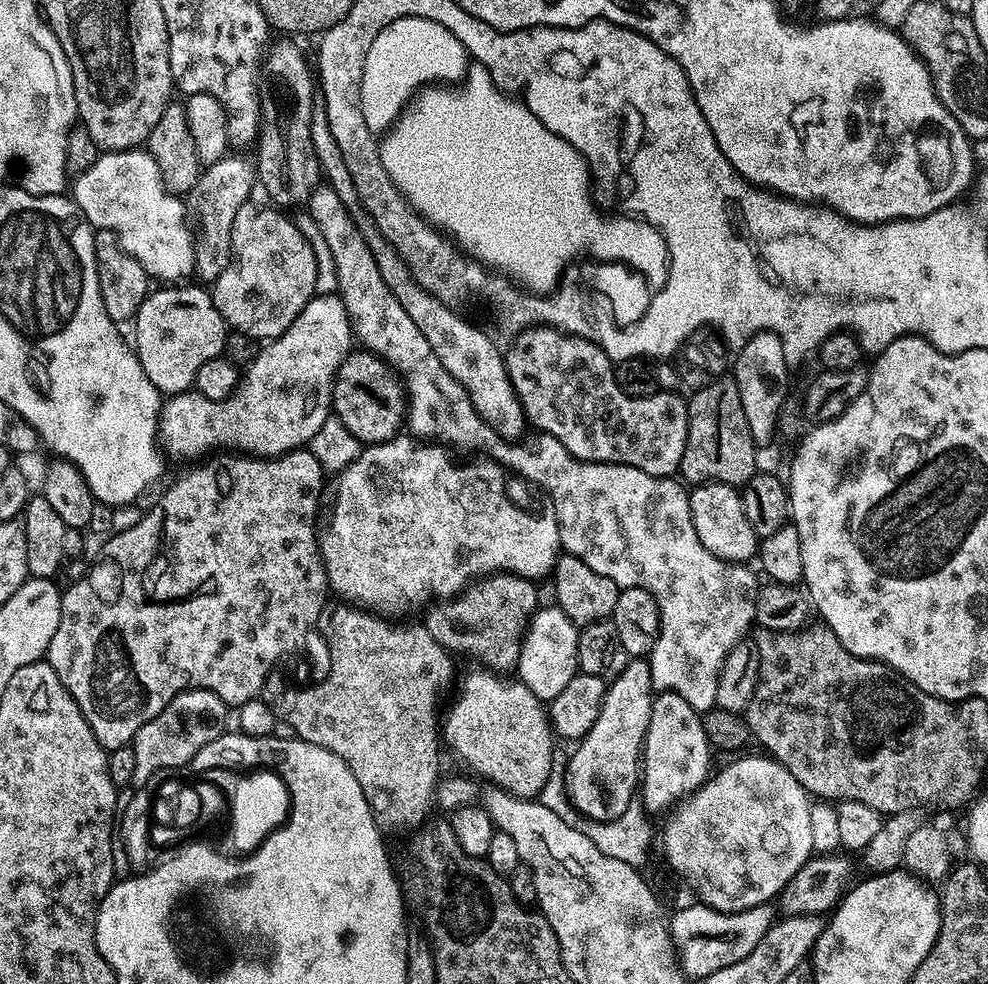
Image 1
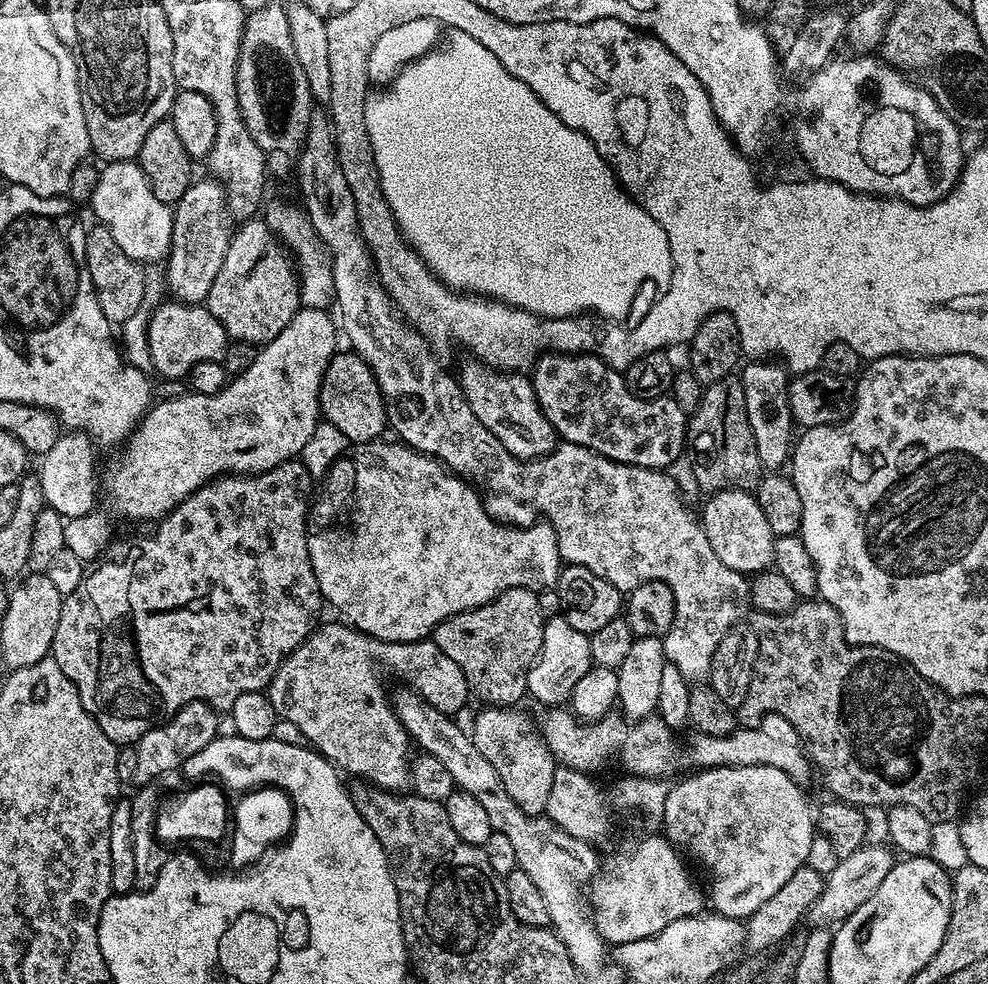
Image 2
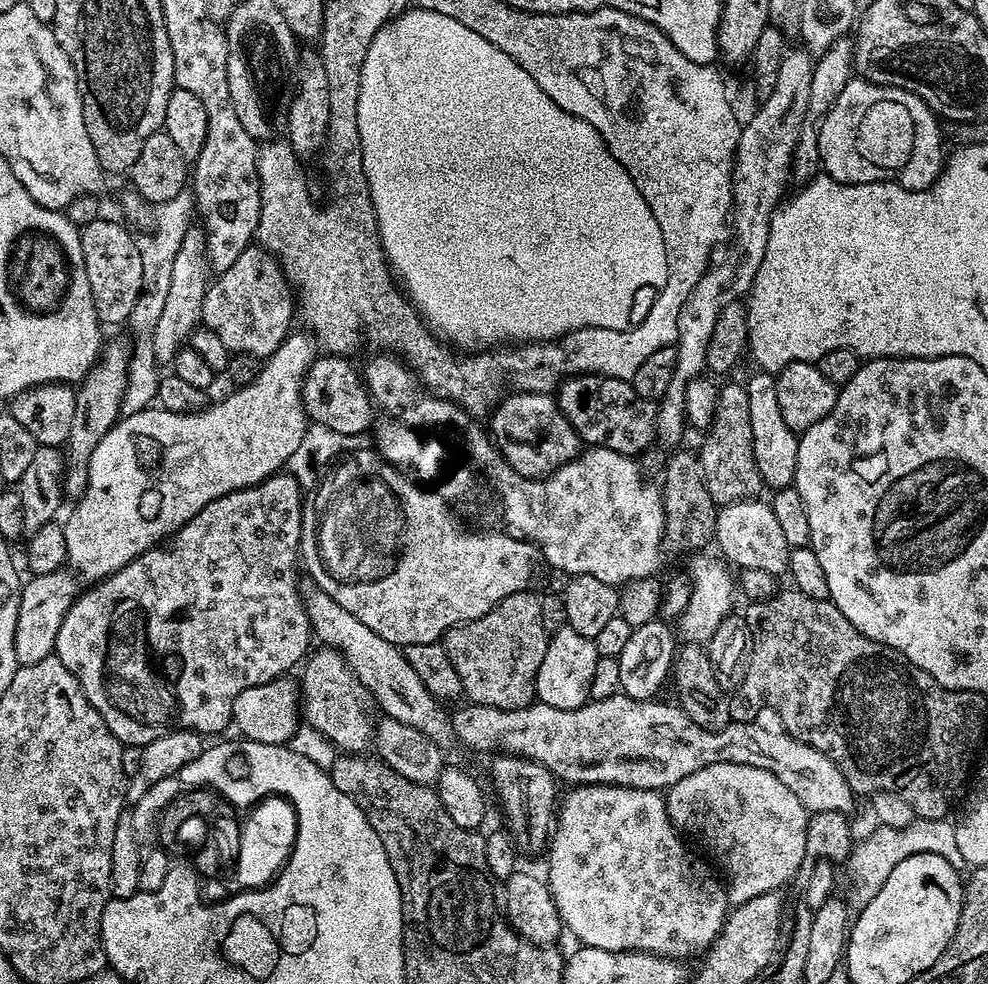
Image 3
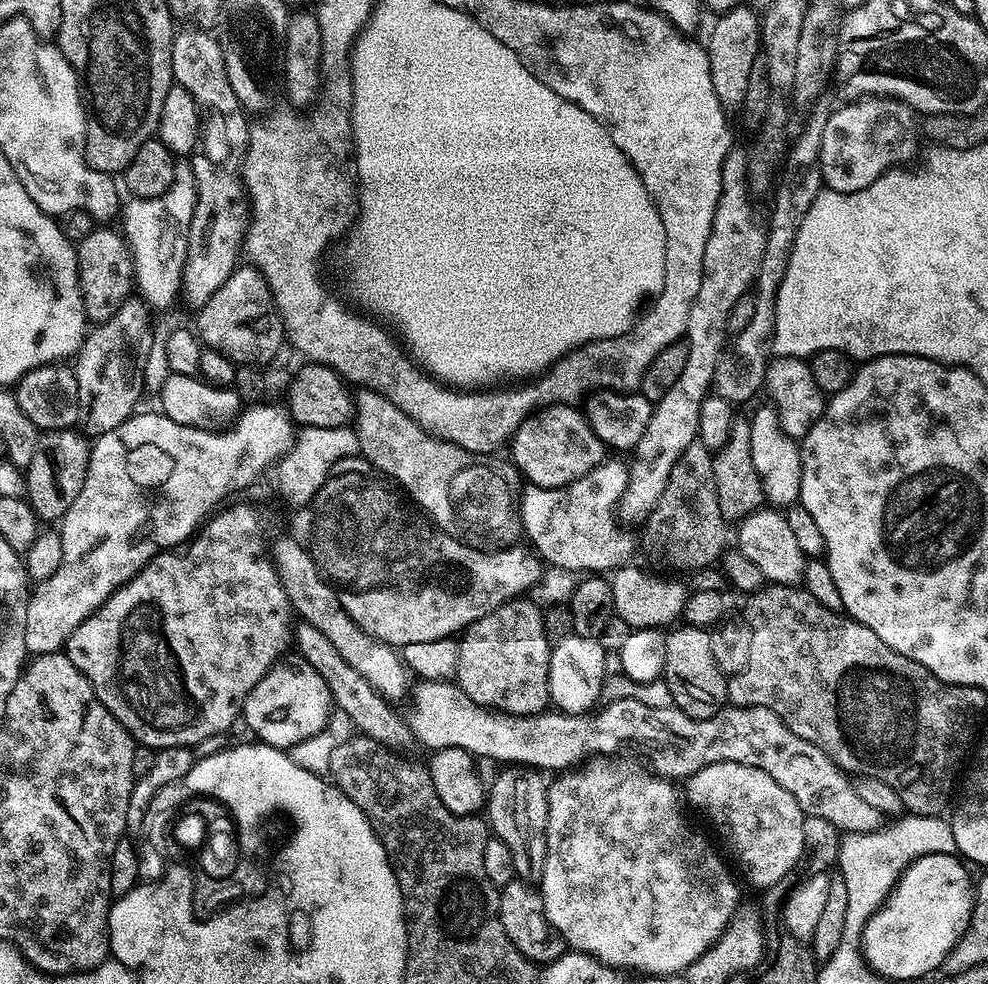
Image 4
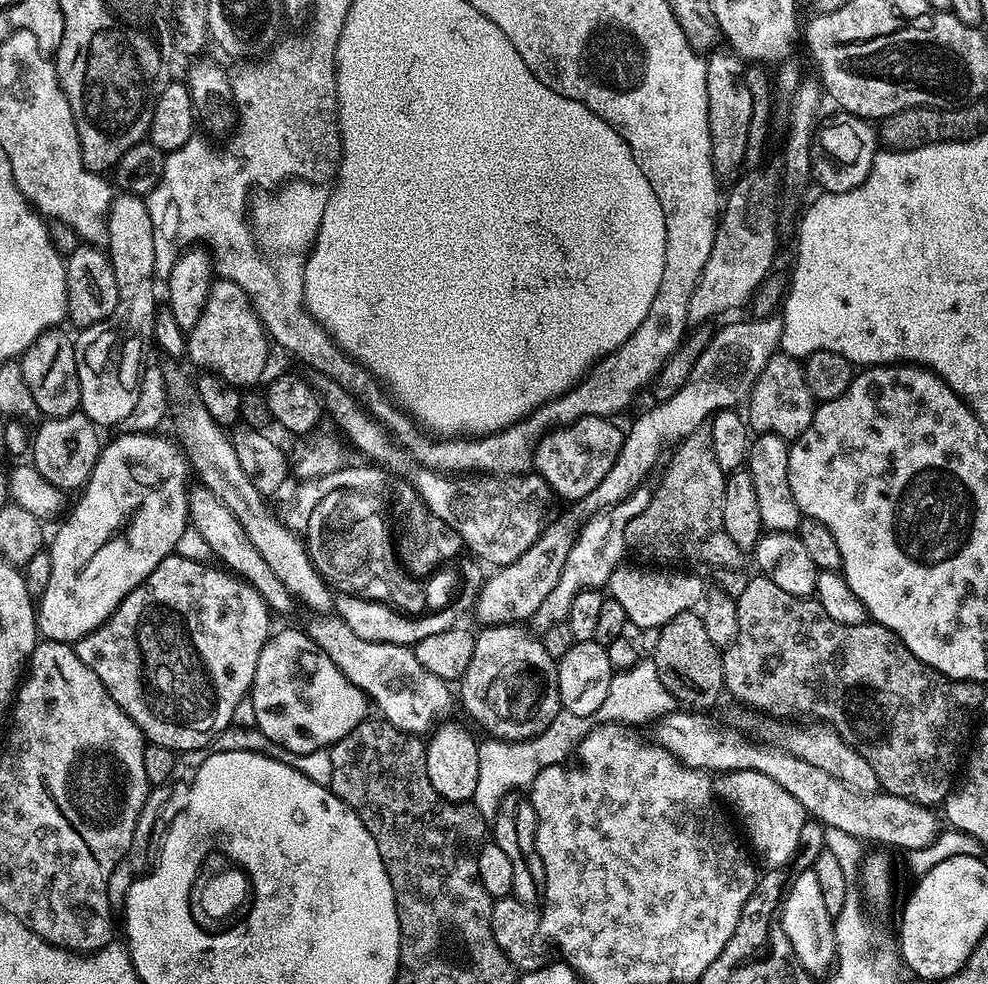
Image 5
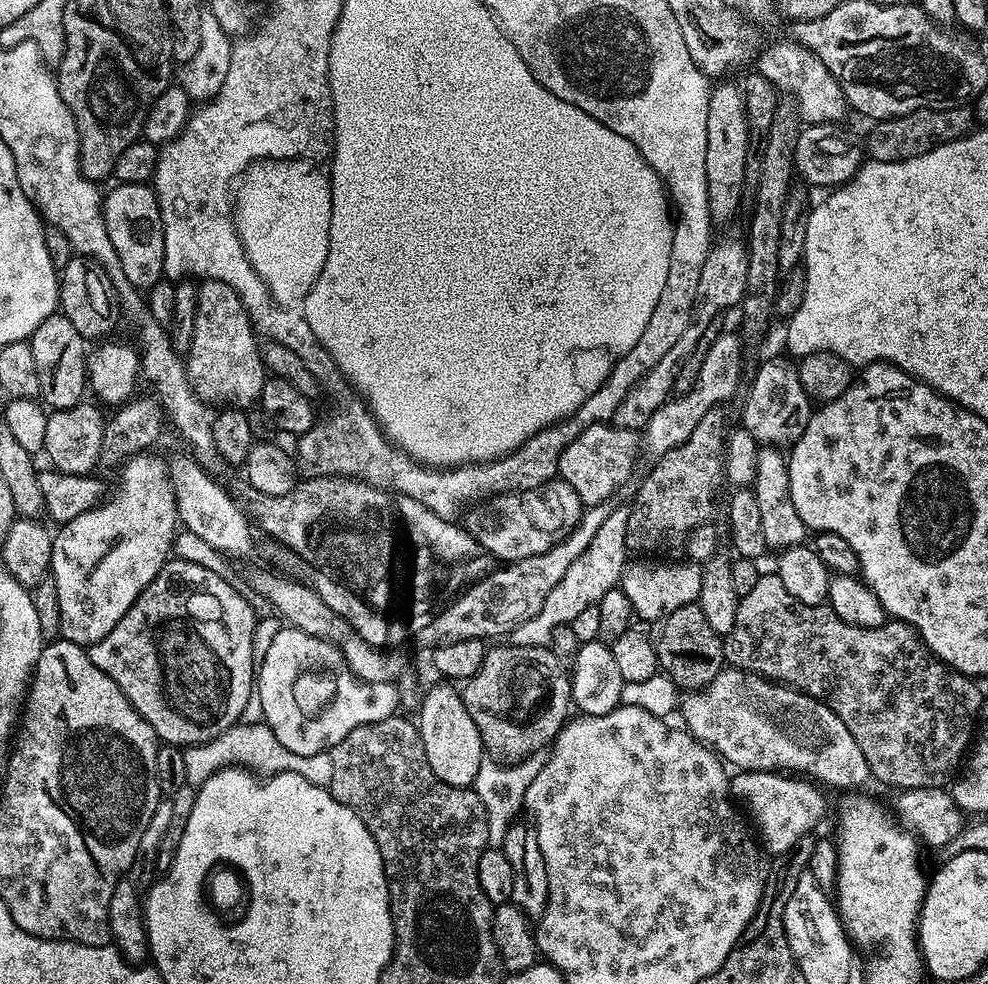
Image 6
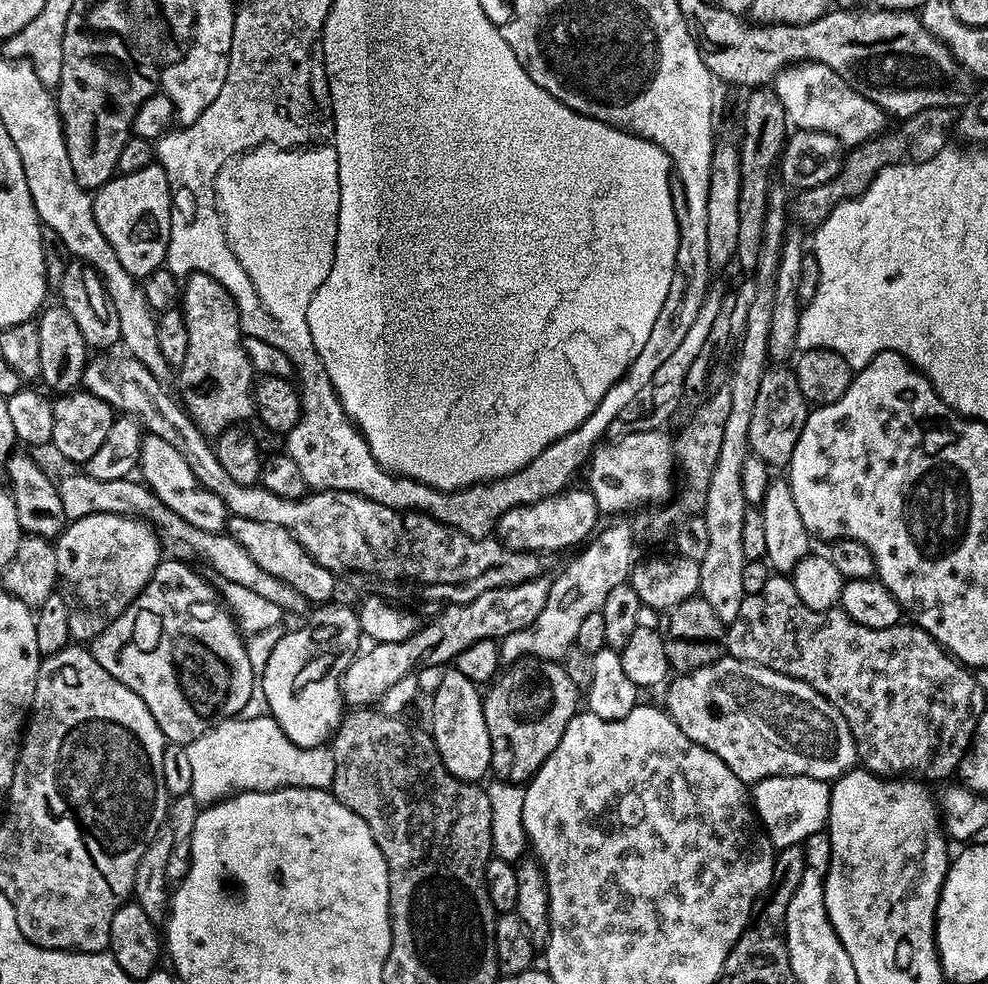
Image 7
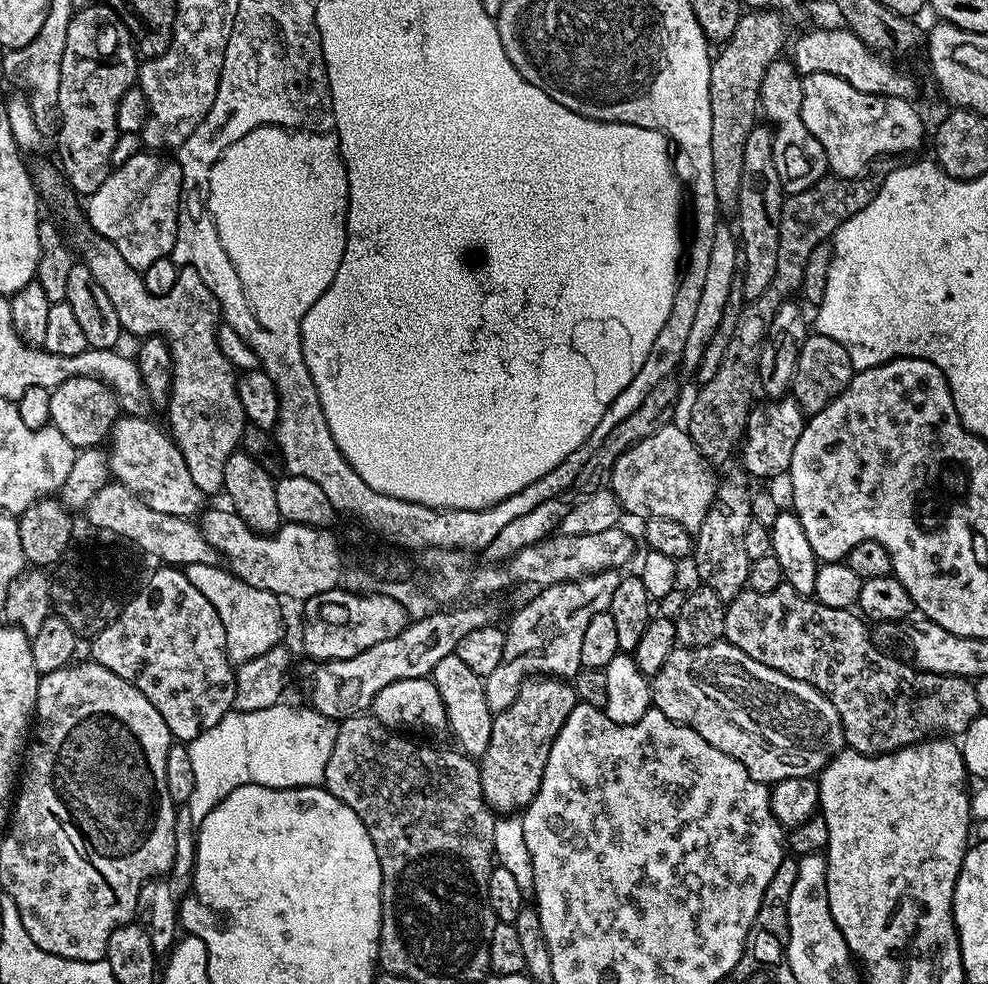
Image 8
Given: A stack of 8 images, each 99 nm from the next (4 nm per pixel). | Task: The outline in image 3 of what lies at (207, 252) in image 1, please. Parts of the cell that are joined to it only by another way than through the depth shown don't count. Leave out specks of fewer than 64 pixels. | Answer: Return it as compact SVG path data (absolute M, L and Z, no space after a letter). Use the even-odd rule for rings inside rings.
M192 226L182 238L178 254L174 254L174 264L168 272L166 303L162 306L162 314L158 314L158 326L154 326L152 331L151 341L157 361L171 361L185 340L196 331L201 323L202 302L208 293L209 283L210 269L204 254L204 230L203 227Z

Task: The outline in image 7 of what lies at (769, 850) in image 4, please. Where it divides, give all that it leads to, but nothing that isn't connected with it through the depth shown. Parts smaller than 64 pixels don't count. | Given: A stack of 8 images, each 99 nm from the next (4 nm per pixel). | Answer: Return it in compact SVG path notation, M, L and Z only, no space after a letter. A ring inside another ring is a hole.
M771 776L757 780L750 788L750 803L755 819L773 849L779 850L795 844L803 845L810 834L825 831L830 810L829 781L809 776Z

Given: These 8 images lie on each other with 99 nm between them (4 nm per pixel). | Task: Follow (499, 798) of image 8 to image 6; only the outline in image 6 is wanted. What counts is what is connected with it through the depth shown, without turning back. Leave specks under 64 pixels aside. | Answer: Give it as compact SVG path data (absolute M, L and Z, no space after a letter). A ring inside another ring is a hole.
M500 642L492 647L485 651L480 669L463 685L464 705L470 718L474 718L474 726L478 726L491 759L501 762L524 760L536 752L545 751L560 735L569 719L568 708L572 704L570 672L548 646L533 646L528 642Z

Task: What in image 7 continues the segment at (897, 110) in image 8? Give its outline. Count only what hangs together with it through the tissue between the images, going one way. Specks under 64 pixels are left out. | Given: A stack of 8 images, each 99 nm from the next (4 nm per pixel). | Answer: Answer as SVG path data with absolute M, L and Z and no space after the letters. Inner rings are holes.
M811 62L785 66L776 75L774 90L786 110L788 123L793 129L833 136L848 150L879 136L885 131L890 120L888 113L862 94L858 94L858 90L854 90L842 77L834 74L830 66Z

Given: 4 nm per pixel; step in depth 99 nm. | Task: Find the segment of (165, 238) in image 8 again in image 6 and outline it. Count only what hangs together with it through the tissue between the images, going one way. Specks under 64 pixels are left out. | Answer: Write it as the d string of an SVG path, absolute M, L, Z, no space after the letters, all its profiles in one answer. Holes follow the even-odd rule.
M117 183L103 197L106 234L114 242L118 262L122 262L122 274L136 290L147 290L164 276L164 235L162 214L155 191L148 184Z

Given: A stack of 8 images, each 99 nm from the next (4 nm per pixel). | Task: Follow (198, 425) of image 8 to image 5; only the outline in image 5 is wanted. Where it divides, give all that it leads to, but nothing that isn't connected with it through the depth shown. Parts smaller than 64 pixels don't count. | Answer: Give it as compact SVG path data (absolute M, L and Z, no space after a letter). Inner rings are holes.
M217 279L213 283L208 304L202 310L194 329L194 356L203 369L215 372L237 386L256 386L268 368L270 337L252 300L229 280Z

